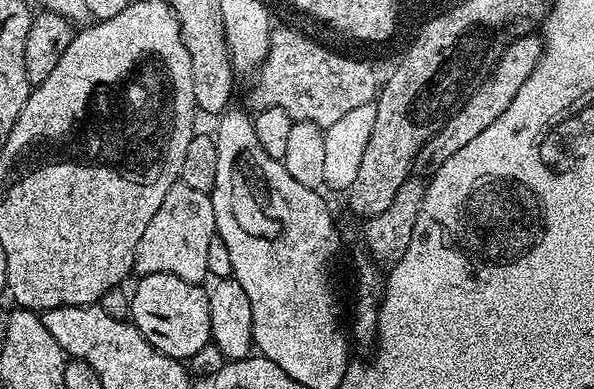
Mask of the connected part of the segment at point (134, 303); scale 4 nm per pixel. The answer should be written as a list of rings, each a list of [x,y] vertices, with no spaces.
[[[144,273],[138,280],[135,290],[132,288],[129,293],[129,320],[150,345],[165,355],[180,359],[190,359],[201,347],[208,345],[211,341],[209,292],[202,284],[172,273]]]

